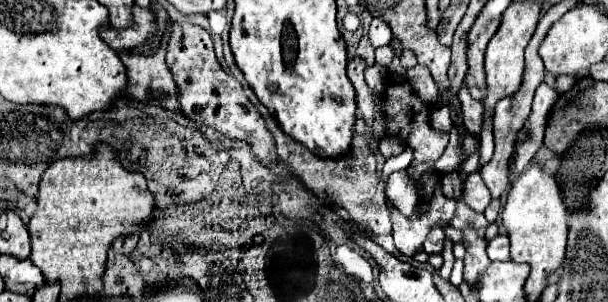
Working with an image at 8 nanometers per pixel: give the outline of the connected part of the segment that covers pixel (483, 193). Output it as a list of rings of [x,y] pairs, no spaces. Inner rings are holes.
[[[471,173],[463,179],[463,193],[461,193],[459,201],[463,201],[467,207],[471,207],[477,213],[485,211],[485,207],[491,201],[491,195],[479,173]]]

